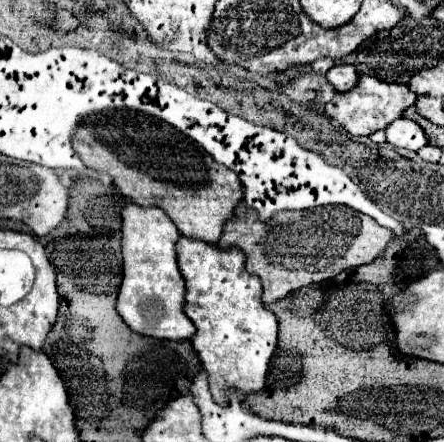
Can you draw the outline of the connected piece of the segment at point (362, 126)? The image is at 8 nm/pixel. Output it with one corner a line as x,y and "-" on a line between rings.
359,75
357,85
345,93
335,93
335,97
325,105
325,113
335,119
345,131
355,137
371,135
377,129
385,129
393,119
399,119
403,109
415,103
415,93
407,85
385,83
371,75

